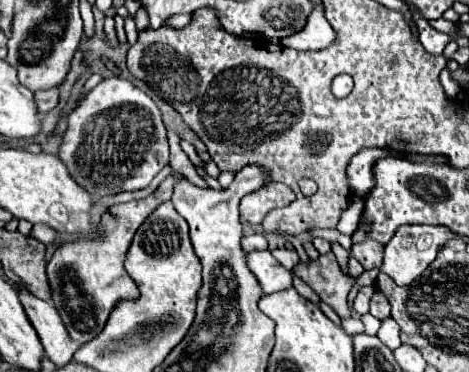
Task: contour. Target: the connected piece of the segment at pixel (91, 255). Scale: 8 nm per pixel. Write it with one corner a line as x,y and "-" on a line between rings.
171,174
169,178
165,178
159,184
159,188
151,196
111,206
99,222
101,236
91,238
91,240
77,240
77,242
63,244
57,248
57,252
49,260
47,276
49,276
51,290
53,290
53,304
55,304
57,312
61,314
61,320
63,320
69,336
75,342
87,344
89,340
93,340
103,330
115,304
119,304
121,300
137,298
139,290
137,290
135,282
131,280
131,276
127,274
127,270
123,268
127,248
129,248
131,238
137,232
139,224
159,204
171,200
173,186
179,178
181,178
179,174

